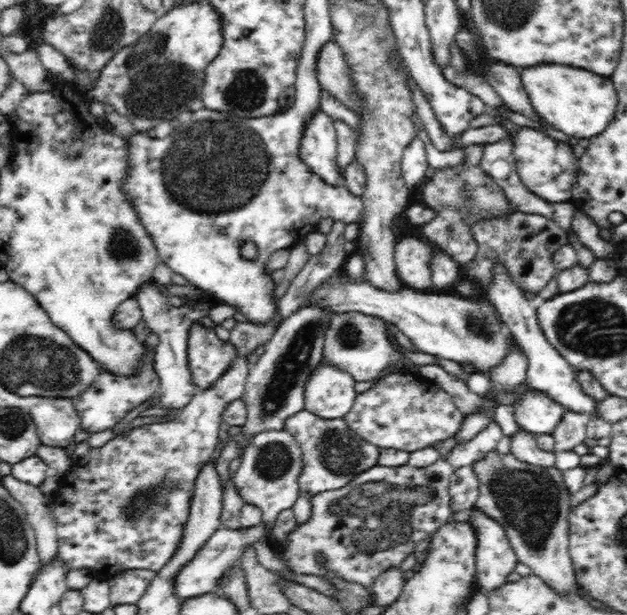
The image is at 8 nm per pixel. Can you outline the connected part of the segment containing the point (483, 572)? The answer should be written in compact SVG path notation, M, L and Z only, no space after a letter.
M475 508L469 522L478 539L475 552L476 587L488 596L508 583L506 577L514 570L518 559L504 528L496 520Z

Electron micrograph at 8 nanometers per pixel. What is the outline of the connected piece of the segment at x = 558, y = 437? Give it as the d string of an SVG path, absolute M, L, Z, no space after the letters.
M566 410L562 420L552 436L554 437L554 448L552 452L567 451L578 446L586 440L588 422L593 418L590 413Z

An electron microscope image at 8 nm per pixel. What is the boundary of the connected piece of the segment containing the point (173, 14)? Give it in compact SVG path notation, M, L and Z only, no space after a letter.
M209 2L184 3L169 12L159 13L155 24L146 34L140 35L136 43L118 51L95 74L95 81L88 89L87 96L90 100L100 101L102 104L112 104L115 112L126 118L128 124L132 123L137 132L152 130L159 124L176 119L179 114L186 112L186 106L190 110L190 104L194 100L201 102L206 67L217 58L221 46L220 19Z

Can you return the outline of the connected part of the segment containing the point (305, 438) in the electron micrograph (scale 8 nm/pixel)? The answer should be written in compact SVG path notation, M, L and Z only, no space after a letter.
M304 408L294 411L284 420L284 429L294 437L302 451L304 466L298 487L300 493L308 493L310 499L318 492L346 487L356 474L378 465L381 448L348 428L344 419L320 418Z

